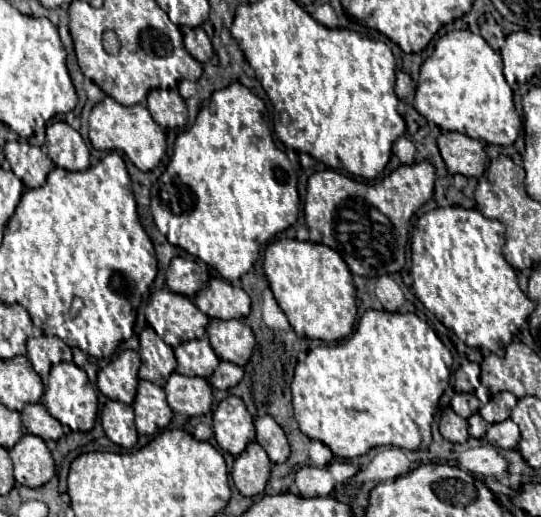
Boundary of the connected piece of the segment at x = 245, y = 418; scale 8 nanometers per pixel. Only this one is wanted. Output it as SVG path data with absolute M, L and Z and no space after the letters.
M227 397L213 413L213 433L217 445L237 457L255 439L253 417L239 397Z

